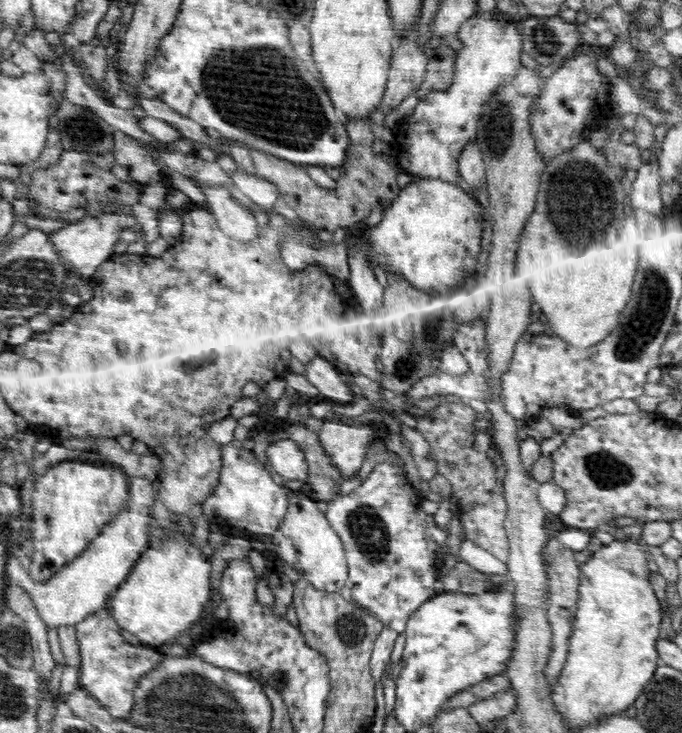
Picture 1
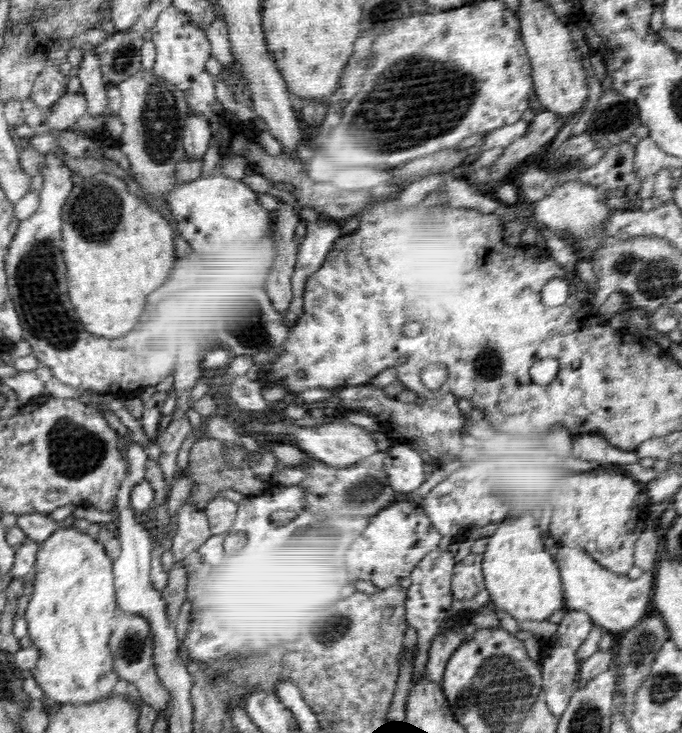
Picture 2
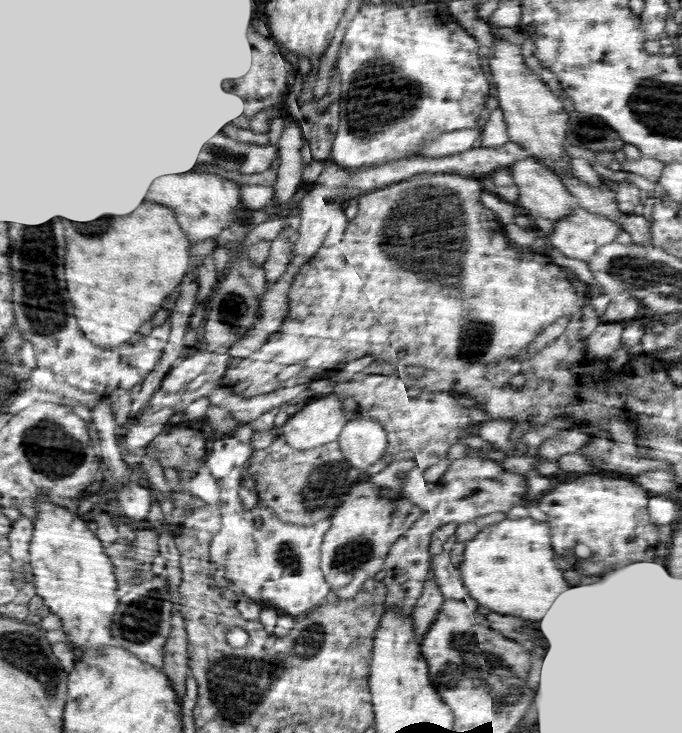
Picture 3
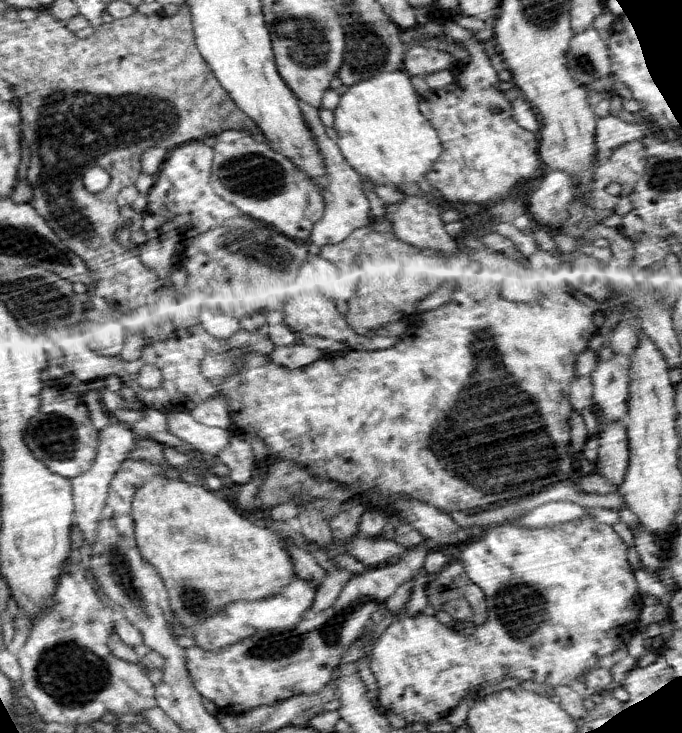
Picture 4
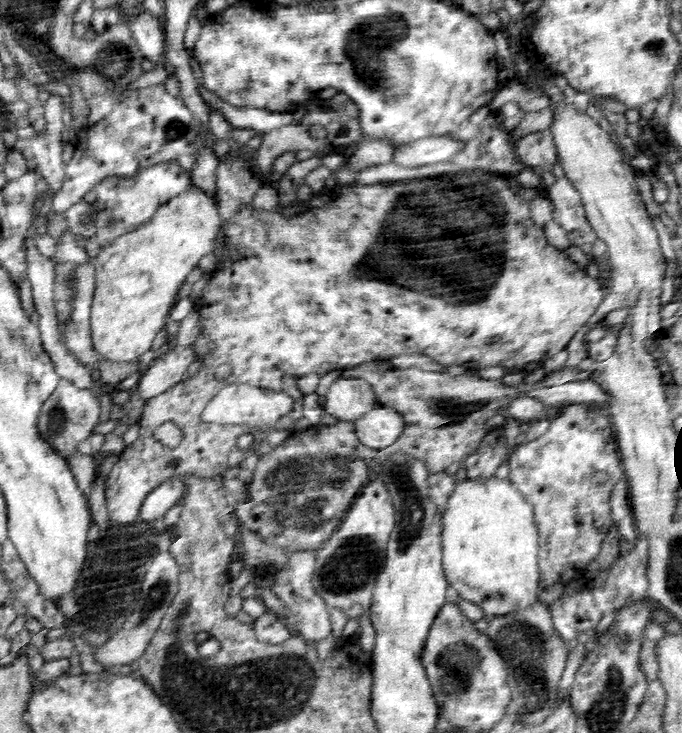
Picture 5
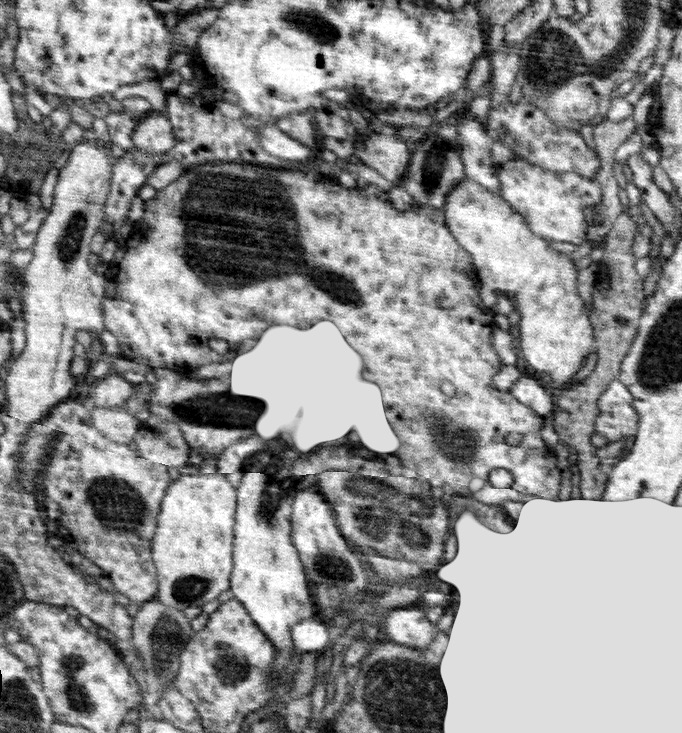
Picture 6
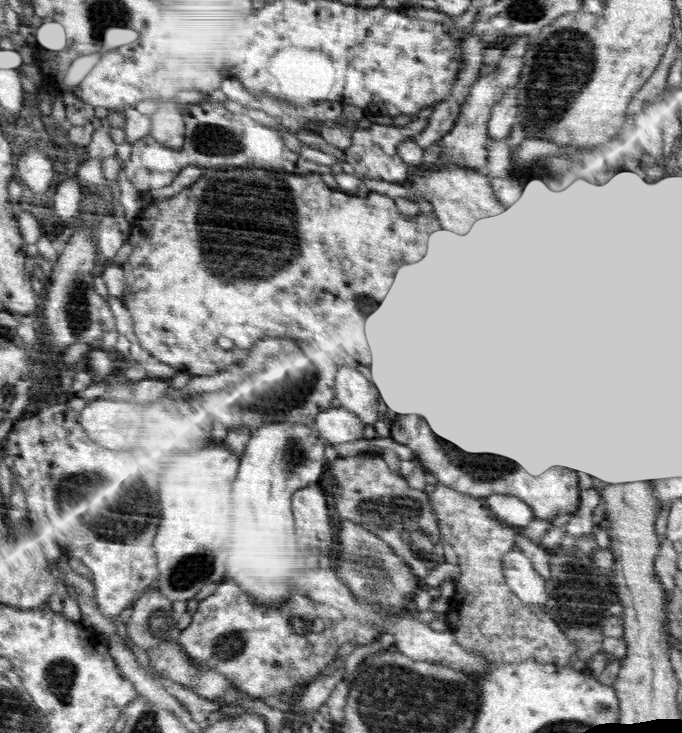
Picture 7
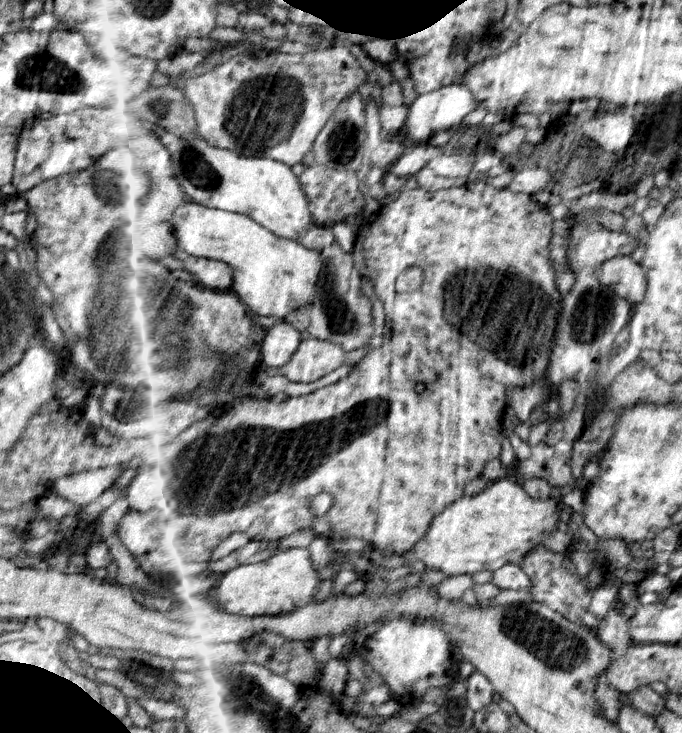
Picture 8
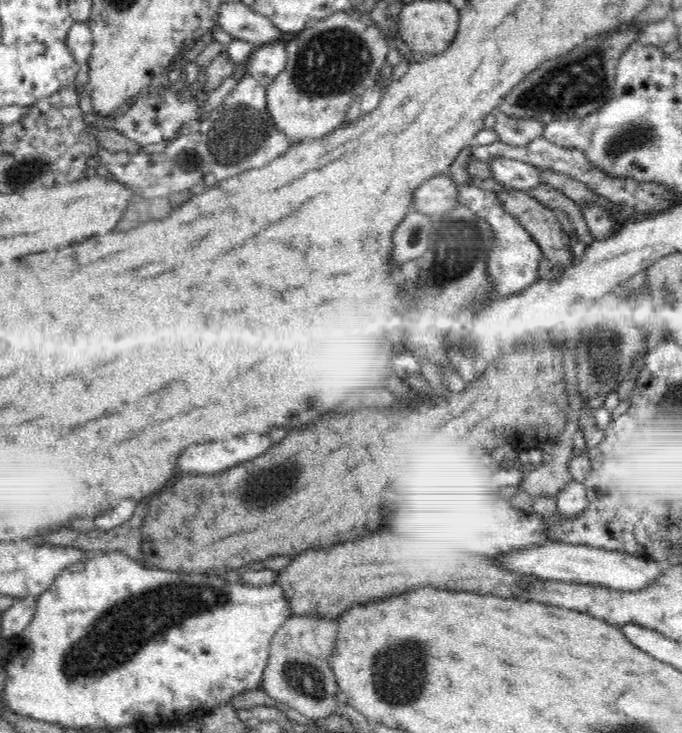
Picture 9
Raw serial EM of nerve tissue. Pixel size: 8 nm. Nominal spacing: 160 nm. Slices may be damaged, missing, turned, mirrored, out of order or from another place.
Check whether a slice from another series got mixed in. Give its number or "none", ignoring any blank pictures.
9

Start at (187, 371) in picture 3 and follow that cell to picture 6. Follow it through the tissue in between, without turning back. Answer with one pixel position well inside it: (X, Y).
(529, 391)

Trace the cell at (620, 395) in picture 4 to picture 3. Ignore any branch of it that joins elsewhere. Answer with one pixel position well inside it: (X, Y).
(580, 233)

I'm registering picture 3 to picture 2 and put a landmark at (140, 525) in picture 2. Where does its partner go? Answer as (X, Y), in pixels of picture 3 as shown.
(134, 525)

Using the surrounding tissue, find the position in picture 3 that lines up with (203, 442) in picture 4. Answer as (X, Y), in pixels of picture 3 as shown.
(169, 376)

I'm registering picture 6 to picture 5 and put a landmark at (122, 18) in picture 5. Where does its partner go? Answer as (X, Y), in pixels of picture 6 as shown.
(543, 17)

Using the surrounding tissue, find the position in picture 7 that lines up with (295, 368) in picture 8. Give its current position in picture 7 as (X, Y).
(367, 402)

